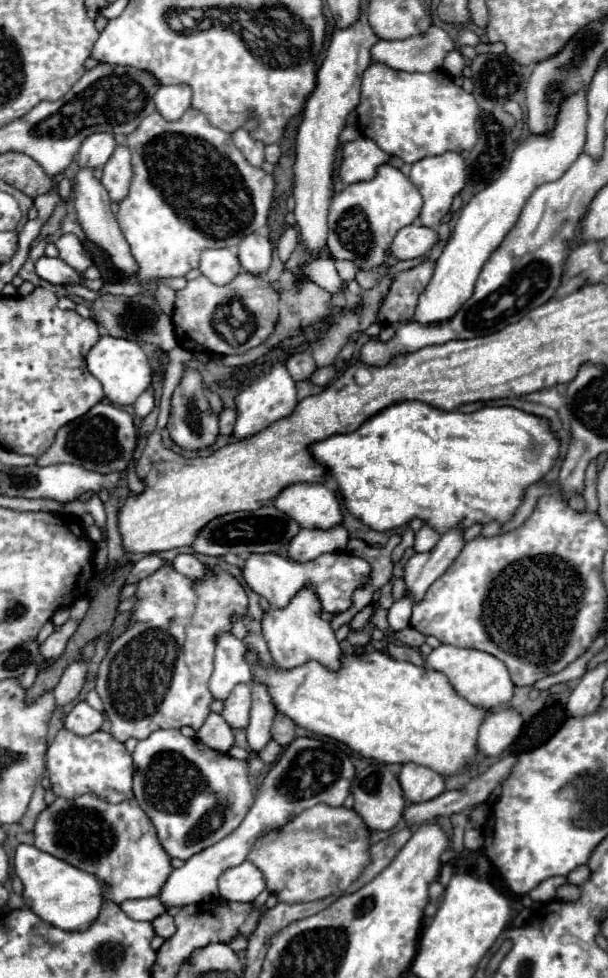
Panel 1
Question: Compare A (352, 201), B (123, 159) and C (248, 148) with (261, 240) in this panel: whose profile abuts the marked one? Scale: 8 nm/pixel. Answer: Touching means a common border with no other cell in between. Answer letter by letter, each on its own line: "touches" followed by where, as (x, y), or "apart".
A: apart
B: apart
C: apart

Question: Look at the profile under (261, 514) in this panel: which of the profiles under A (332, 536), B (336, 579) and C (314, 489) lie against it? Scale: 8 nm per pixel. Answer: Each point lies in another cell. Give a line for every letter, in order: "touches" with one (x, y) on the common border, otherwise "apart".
A: touches (291, 541)
B: touches (266, 552)
C: touches (287, 515)

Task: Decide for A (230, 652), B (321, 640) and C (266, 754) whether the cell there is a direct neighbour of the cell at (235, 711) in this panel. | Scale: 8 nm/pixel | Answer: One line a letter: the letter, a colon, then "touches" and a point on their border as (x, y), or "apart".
A: touches (234, 686)
B: apart
C: apart

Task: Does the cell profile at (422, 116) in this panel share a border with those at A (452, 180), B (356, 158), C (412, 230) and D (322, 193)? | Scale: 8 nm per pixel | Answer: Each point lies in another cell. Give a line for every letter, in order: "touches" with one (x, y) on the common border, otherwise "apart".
A: touches (436, 155)
B: touches (377, 145)
C: apart
D: touches (360, 85)

